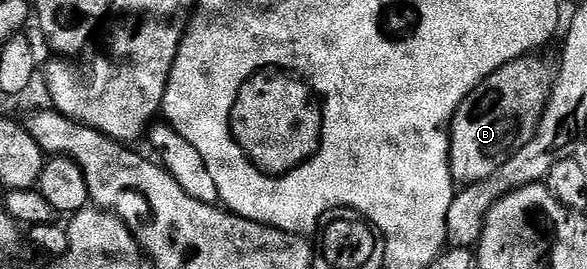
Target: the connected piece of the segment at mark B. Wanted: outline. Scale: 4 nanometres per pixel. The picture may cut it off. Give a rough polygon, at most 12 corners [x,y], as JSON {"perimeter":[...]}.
{"perimeter":[[503,65],[449,126],[454,184],[482,183],[536,137],[555,80]]}

